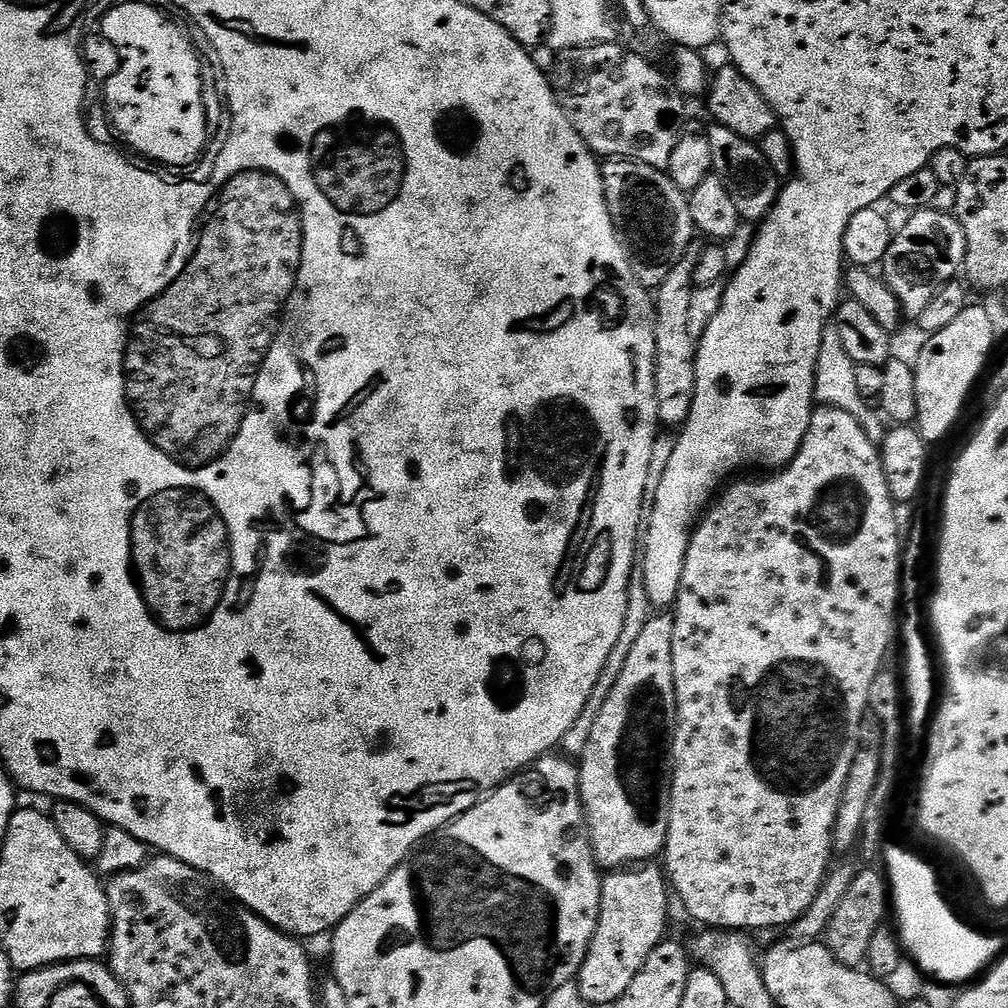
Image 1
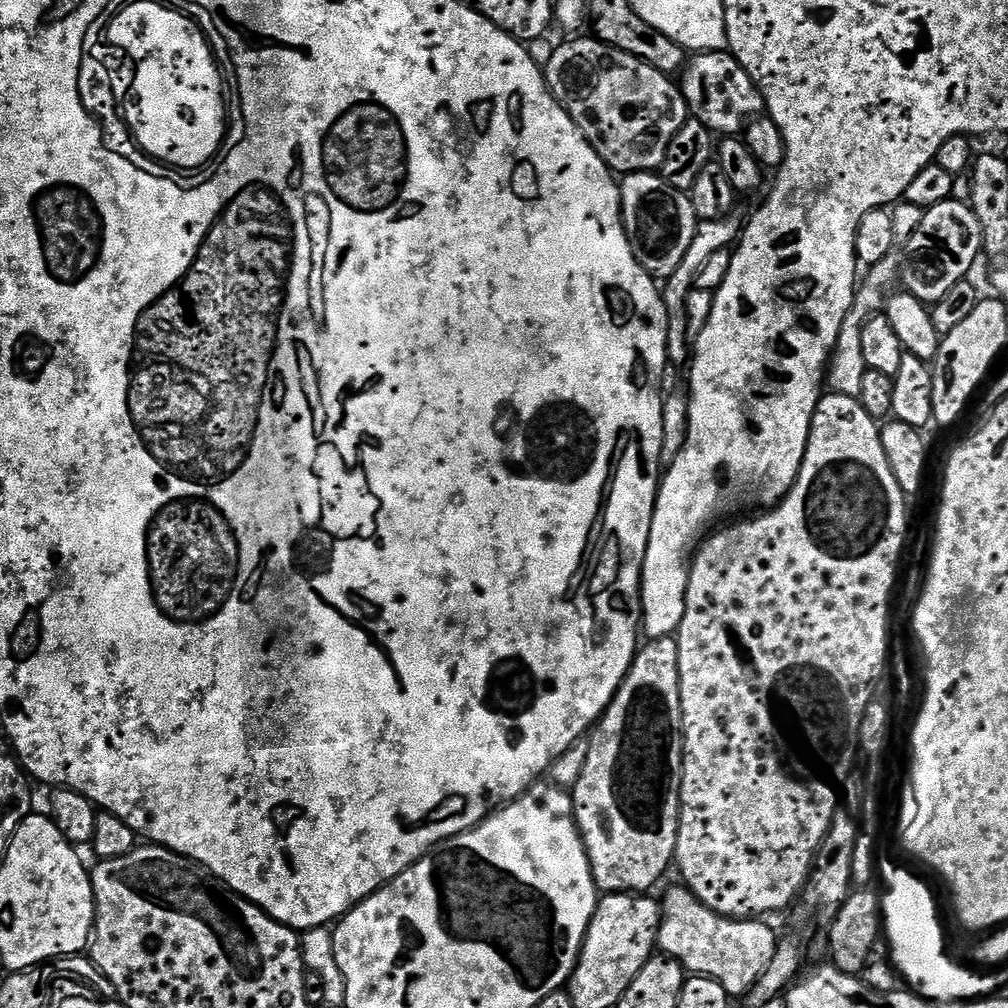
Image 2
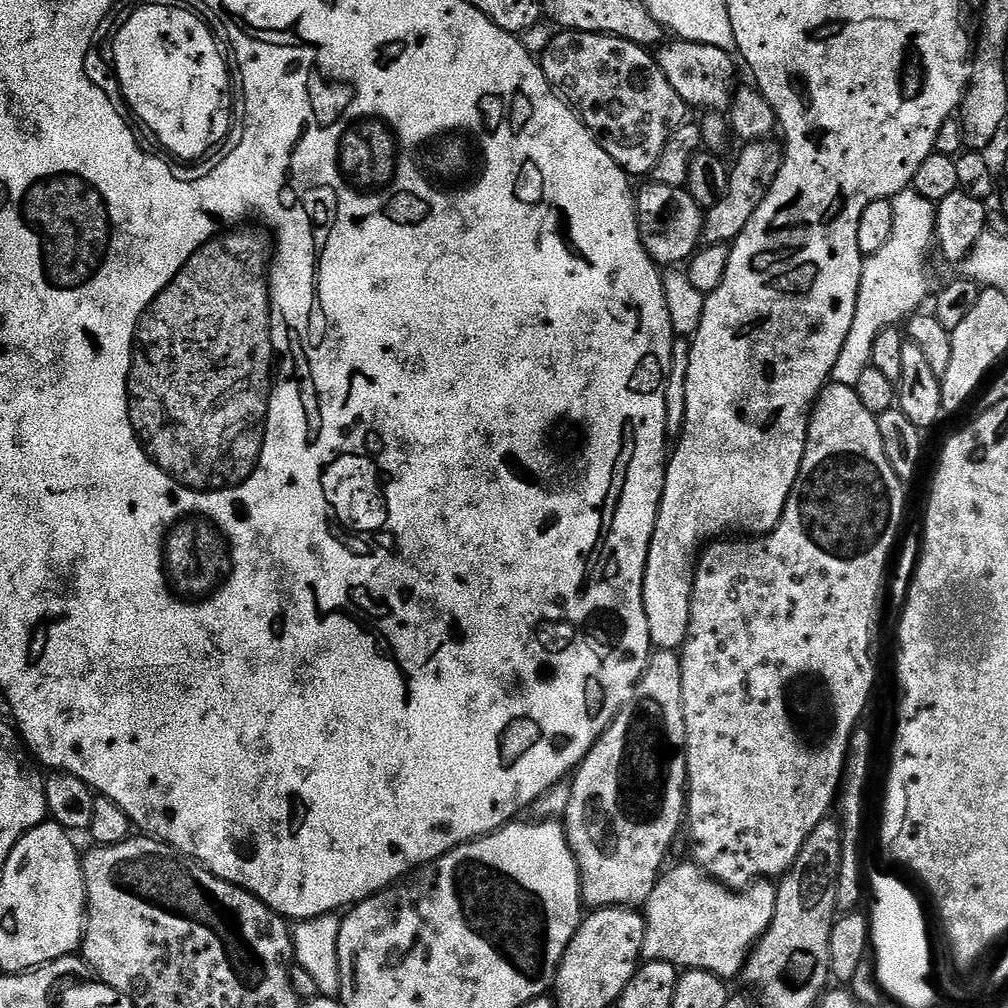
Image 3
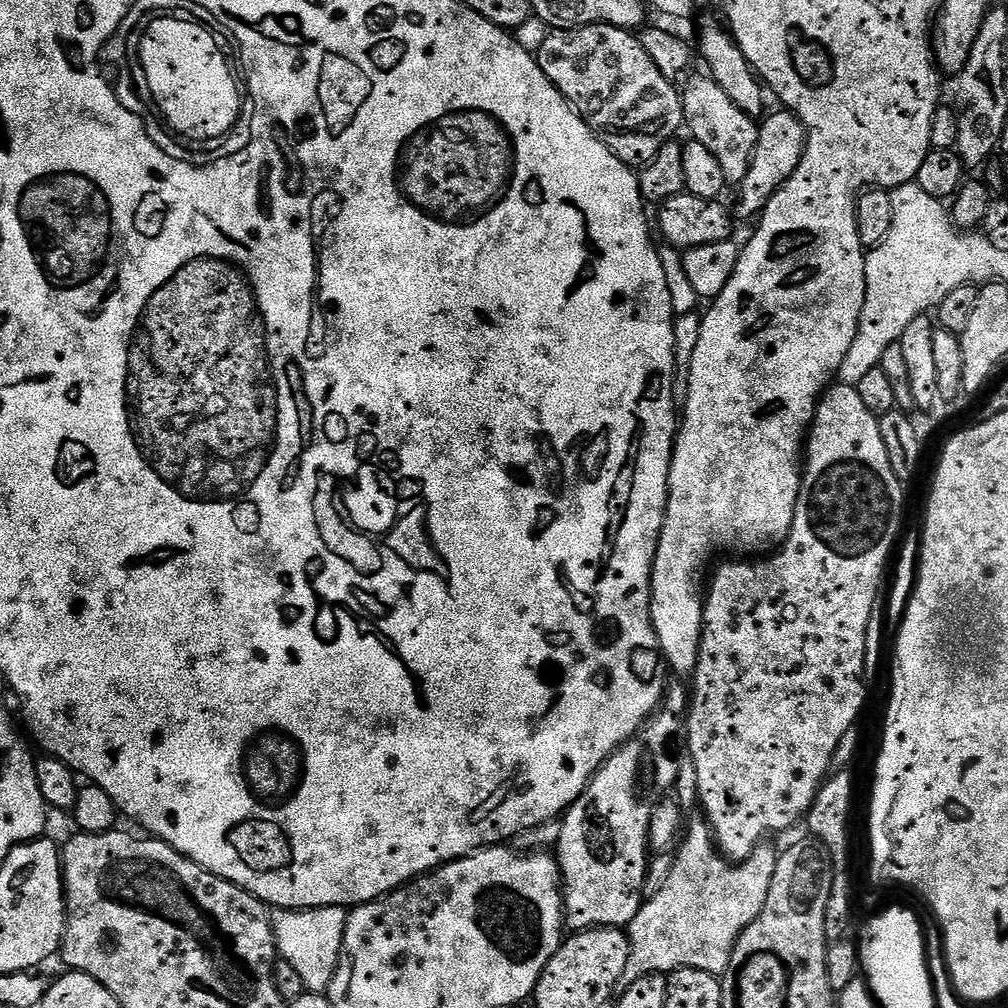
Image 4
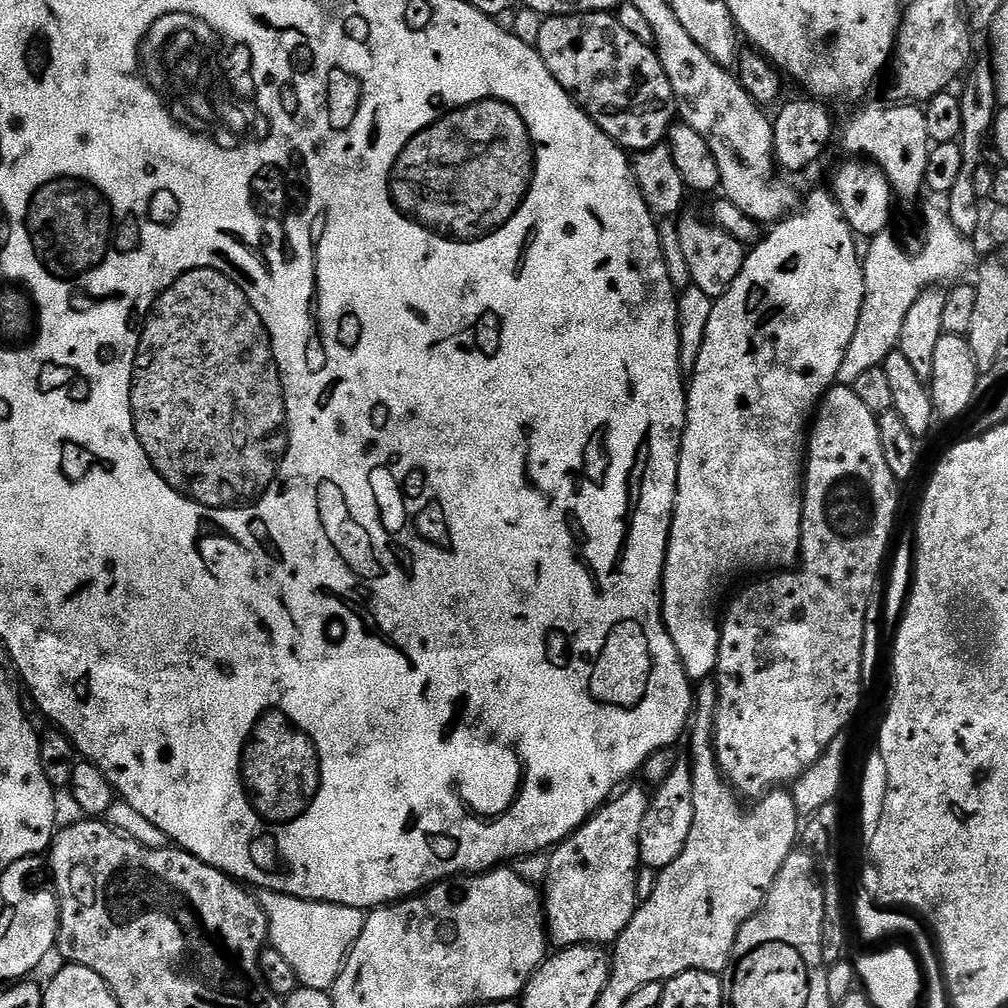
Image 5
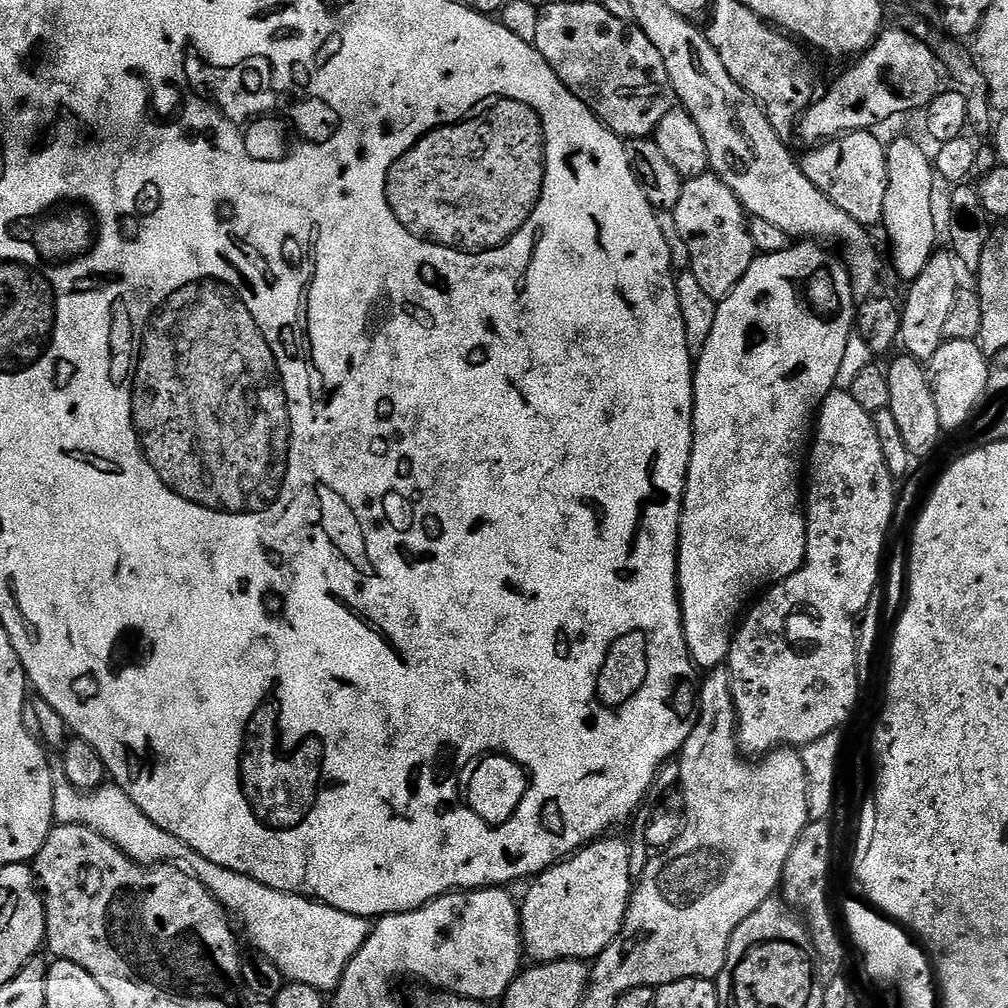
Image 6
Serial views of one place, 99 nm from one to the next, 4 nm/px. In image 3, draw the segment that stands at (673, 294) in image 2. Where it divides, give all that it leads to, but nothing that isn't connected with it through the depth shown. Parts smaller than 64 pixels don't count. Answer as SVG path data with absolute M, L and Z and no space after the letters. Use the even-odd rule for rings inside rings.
M775 139L759 140L741 147L740 157L731 161L728 173L728 193L718 206L707 209L704 217L703 243L708 246L728 246L746 230L746 222L754 218L754 210L762 206L762 198L770 190L774 178L778 178L778 170L784 161L784 149Z

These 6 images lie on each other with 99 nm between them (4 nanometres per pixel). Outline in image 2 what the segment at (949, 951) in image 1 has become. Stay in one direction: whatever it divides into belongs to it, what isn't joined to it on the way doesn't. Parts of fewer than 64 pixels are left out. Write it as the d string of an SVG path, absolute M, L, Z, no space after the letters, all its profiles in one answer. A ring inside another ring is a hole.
M892 872L884 884L892 884L892 896L882 896L882 928L886 933L890 959L896 971L907 983L909 980L913 984L909 985L919 995L933 1002L967 1002L997 991L995 981L999 980L998 976L972 976L972 972L960 972L956 964L948 964L948 960L944 960L944 952L940 952L940 928L936 928L936 920L932 920L932 900L928 900L928 892L924 892L912 876Z

